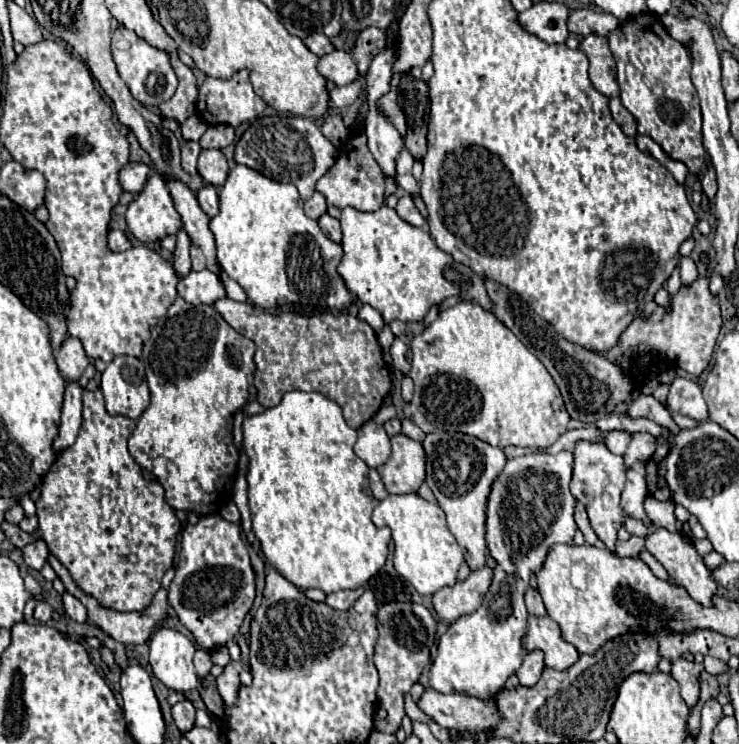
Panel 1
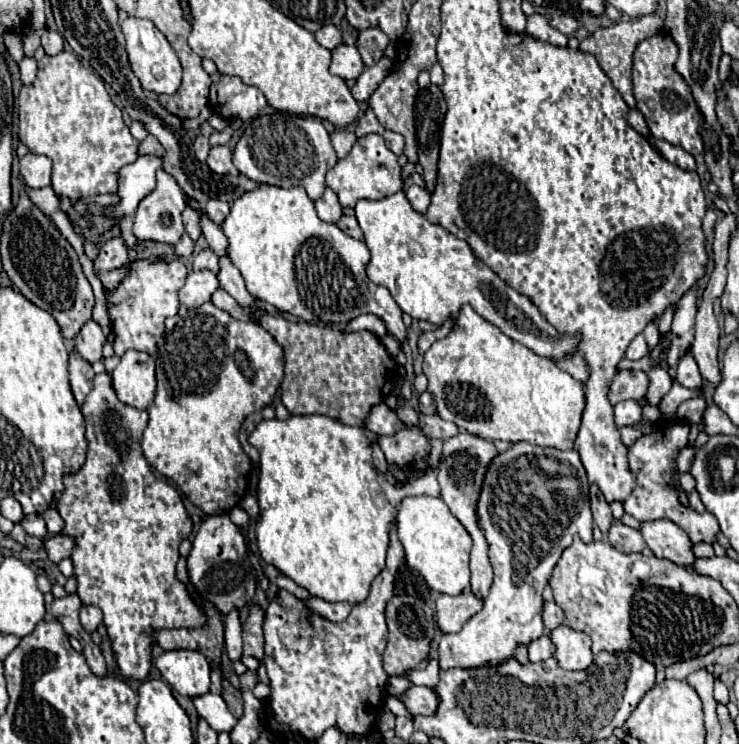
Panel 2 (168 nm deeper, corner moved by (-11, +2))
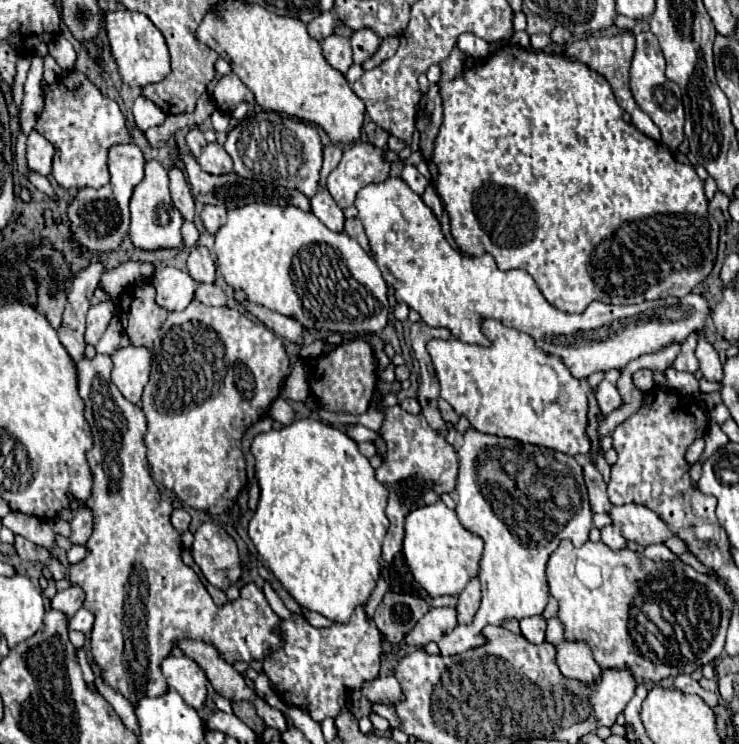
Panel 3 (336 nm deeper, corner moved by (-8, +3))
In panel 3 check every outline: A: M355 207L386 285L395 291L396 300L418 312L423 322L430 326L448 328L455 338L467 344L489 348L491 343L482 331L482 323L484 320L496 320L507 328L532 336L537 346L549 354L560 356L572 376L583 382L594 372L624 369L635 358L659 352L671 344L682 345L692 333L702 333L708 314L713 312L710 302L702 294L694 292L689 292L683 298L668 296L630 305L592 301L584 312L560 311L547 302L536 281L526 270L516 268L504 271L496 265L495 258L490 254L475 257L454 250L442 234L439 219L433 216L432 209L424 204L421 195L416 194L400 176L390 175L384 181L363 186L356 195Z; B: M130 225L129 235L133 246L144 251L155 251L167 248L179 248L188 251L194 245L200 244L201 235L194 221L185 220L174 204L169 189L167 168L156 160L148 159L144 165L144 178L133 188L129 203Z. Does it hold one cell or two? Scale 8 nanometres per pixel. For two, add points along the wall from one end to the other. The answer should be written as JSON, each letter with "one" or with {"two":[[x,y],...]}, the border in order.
{"A":"one","B":{"two":[[185,220],[180,229],[183,247]]}}

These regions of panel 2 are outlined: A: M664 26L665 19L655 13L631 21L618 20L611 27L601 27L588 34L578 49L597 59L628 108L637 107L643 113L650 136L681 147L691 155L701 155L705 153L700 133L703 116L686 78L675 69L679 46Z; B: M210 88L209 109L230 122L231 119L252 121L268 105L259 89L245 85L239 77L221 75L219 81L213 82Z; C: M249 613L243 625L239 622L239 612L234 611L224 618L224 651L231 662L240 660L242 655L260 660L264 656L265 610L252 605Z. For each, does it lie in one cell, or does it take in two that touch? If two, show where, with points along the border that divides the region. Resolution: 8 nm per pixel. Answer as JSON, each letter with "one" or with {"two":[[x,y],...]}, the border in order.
{"A":{"two":[[663,30],[658,30],[647,36],[634,48],[631,57],[630,78],[636,106]]},"B":"one","C":{"two":[[242,625],[241,651],[243,654]]}}

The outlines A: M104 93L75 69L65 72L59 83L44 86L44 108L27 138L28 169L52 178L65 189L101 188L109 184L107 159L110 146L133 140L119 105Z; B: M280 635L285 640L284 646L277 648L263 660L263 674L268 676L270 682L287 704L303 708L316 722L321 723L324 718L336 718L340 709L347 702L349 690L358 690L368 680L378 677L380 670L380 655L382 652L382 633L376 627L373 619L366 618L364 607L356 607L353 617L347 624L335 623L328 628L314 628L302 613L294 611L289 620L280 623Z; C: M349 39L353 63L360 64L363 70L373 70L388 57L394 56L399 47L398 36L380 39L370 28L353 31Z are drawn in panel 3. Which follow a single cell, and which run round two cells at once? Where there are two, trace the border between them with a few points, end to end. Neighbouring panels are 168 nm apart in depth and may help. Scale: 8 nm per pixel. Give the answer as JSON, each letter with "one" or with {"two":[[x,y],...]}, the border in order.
{"A":{"two":[[34,129],[39,131],[54,148],[50,176]]},"B":"one","C":{"two":[[381,39],[374,53],[361,65]]}}

